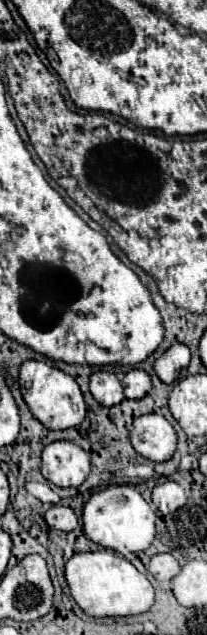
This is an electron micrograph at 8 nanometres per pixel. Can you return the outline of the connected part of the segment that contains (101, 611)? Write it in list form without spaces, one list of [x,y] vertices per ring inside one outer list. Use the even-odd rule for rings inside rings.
[[[110,548],[77,552],[65,564],[65,580],[73,600],[89,616],[131,616],[143,614],[153,604],[153,586],[131,562]]]

